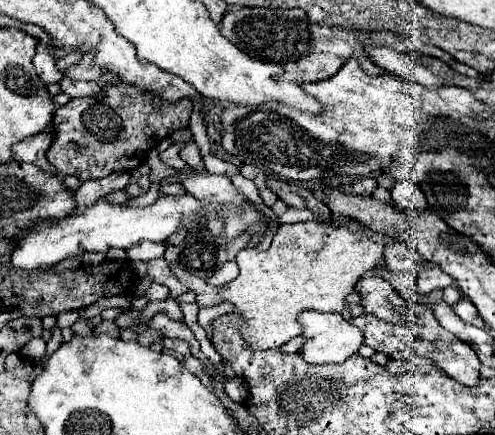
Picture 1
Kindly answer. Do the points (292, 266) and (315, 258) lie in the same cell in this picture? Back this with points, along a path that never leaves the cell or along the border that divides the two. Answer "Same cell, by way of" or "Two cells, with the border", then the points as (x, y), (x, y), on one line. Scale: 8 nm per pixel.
Same cell, by way of (304, 260)

